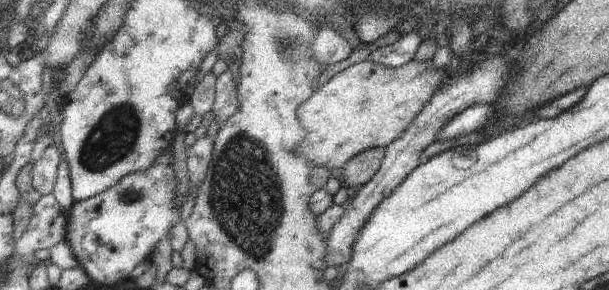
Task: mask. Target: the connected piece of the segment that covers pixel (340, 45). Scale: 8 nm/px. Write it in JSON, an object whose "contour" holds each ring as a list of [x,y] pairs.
{"contour":[[[312,20],[312,25],[317,28],[317,37],[312,44],[312,53],[315,54],[317,61],[329,66],[346,60],[352,54],[352,45],[336,30],[332,30],[332,26],[320,26],[316,20]]]}

